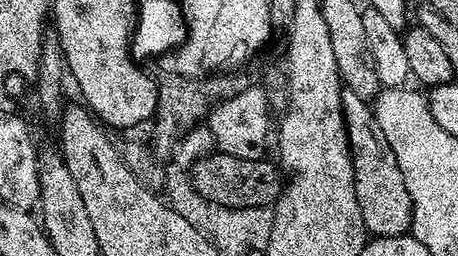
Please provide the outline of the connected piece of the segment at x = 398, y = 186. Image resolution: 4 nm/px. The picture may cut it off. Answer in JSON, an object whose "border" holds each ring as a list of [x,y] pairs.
{"border":[[[345,90],[341,97],[352,166],[355,169],[355,194],[358,195],[364,228],[371,236],[405,236],[411,230],[413,201],[410,199],[402,171],[398,168],[398,159],[378,126],[373,106],[348,90]]]}

